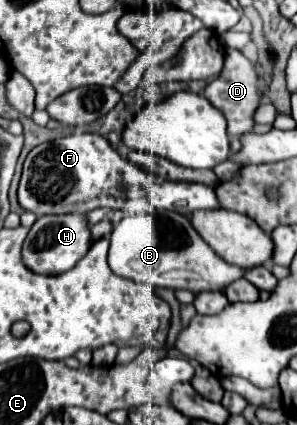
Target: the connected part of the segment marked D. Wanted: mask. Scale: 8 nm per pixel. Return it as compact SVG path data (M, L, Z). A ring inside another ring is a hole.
M226 48L224 68L222 68L220 76L206 86L204 96L210 100L210 104L214 108L218 108L226 116L226 120L228 120L228 136L240 138L240 136L254 130L254 112L260 106L258 82L260 82L260 74L256 70L256 64L252 60L248 60L240 50Z

